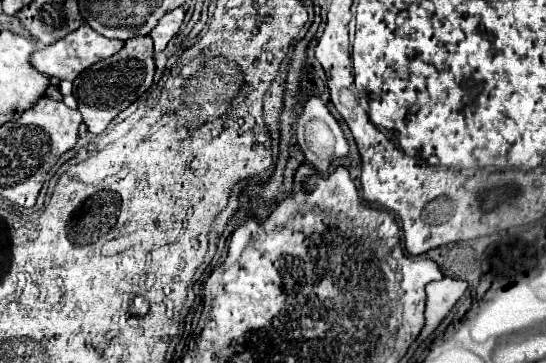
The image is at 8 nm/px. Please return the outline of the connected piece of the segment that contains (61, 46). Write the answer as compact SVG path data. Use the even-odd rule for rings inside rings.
M82 23L76 31L72 31L70 35L66 35L64 39L38 49L36 53L32 53L30 63L32 67L36 67L36 71L48 75L48 77L56 77L56 79L68 79L74 81L84 69L88 69L90 65L94 65L96 61L108 59L110 55L114 55L116 51L122 49L122 41L114 41L114 39L106 39L100 33L96 33L92 27L88 27L86 23Z

